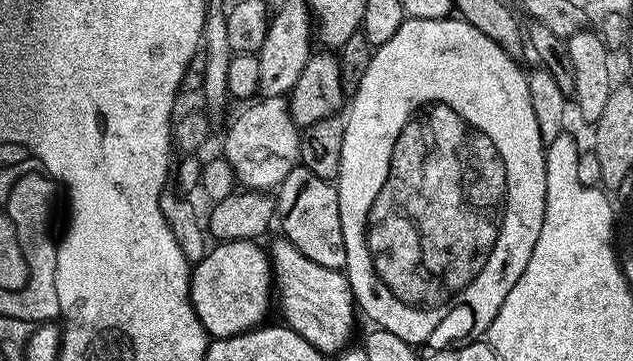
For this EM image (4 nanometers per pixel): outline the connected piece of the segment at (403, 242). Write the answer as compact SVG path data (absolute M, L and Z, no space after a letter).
M406 18L399 26L399 30L395 30L395 34L391 34L391 38L387 38L387 42L383 42L372 53L367 72L363 75L358 90L351 97L351 103L348 105L348 108L350 108L349 112L347 108L347 115L345 116L341 168L337 172L335 181L339 194L339 214L343 222L343 242L347 246L347 262L343 271L349 277L349 285L353 291L356 307L360 311L362 308L377 323L374 325L380 331L395 334L411 345L424 345L428 341L425 339L448 318L449 312L455 311L456 308L470 308L473 311L474 330L481 332L481 334L488 333L495 314L499 314L499 306L503 306L503 298L507 298L507 294L511 294L511 286L515 286L515 282L519 282L519 274L523 274L523 270L527 270L527 258L531 258L531 250L535 250L535 238L539 238L539 230L543 226L543 214L545 213L545 150L547 146L541 141L539 122L535 122L535 110L531 110L531 94L529 93L529 78L526 69L521 69L513 60L516 59L510 53L503 51L495 42L491 42L491 38L487 38L487 34L483 34L463 19L411 20Z

